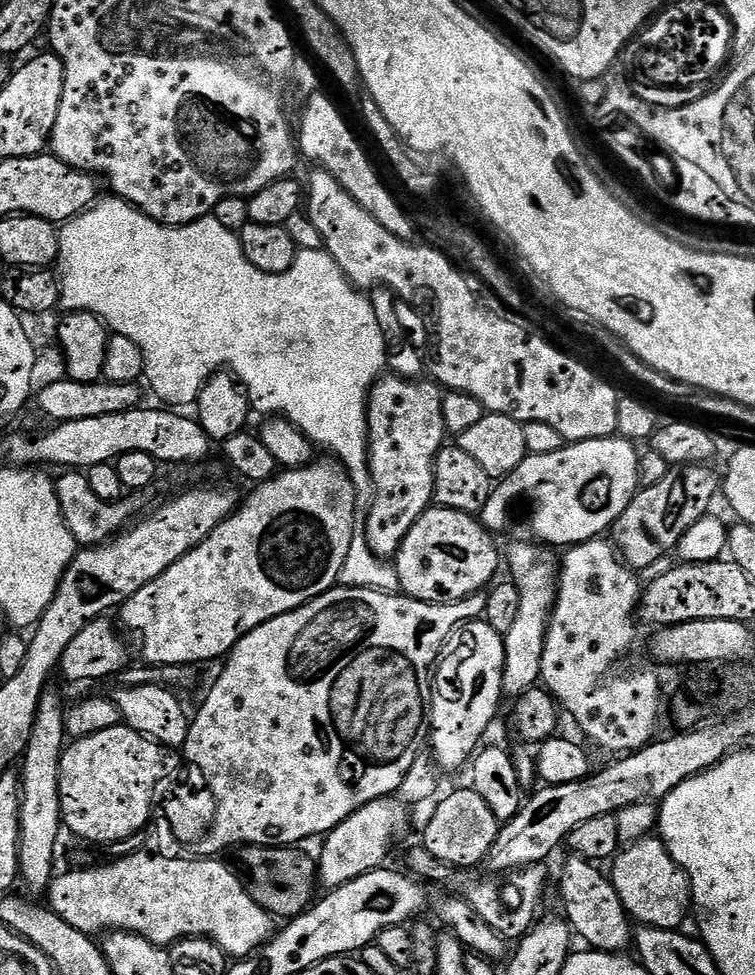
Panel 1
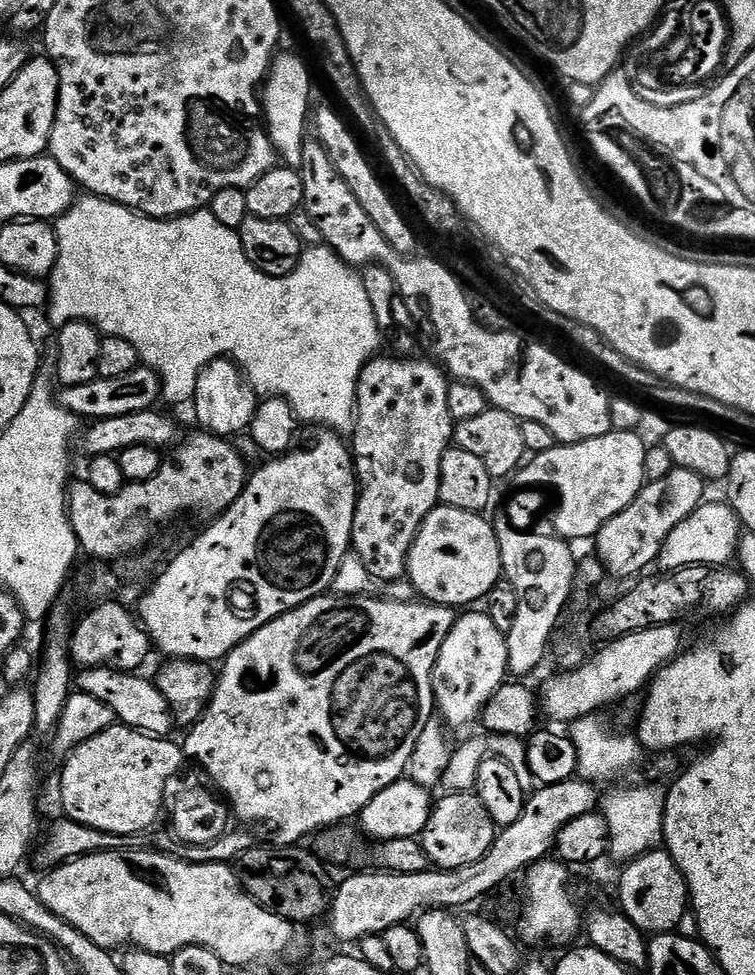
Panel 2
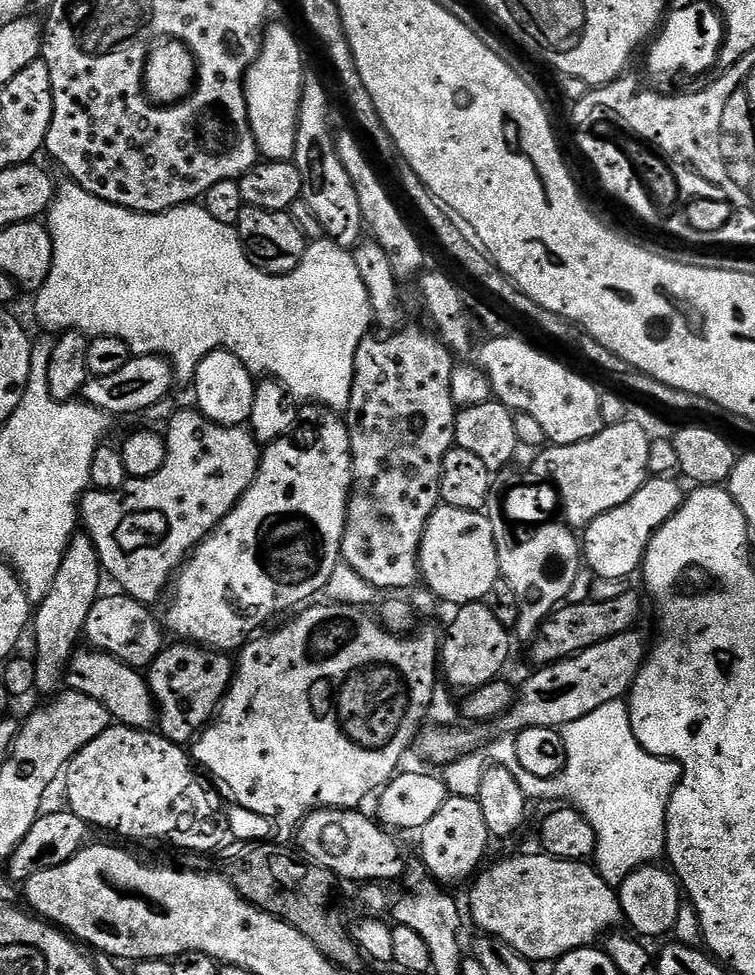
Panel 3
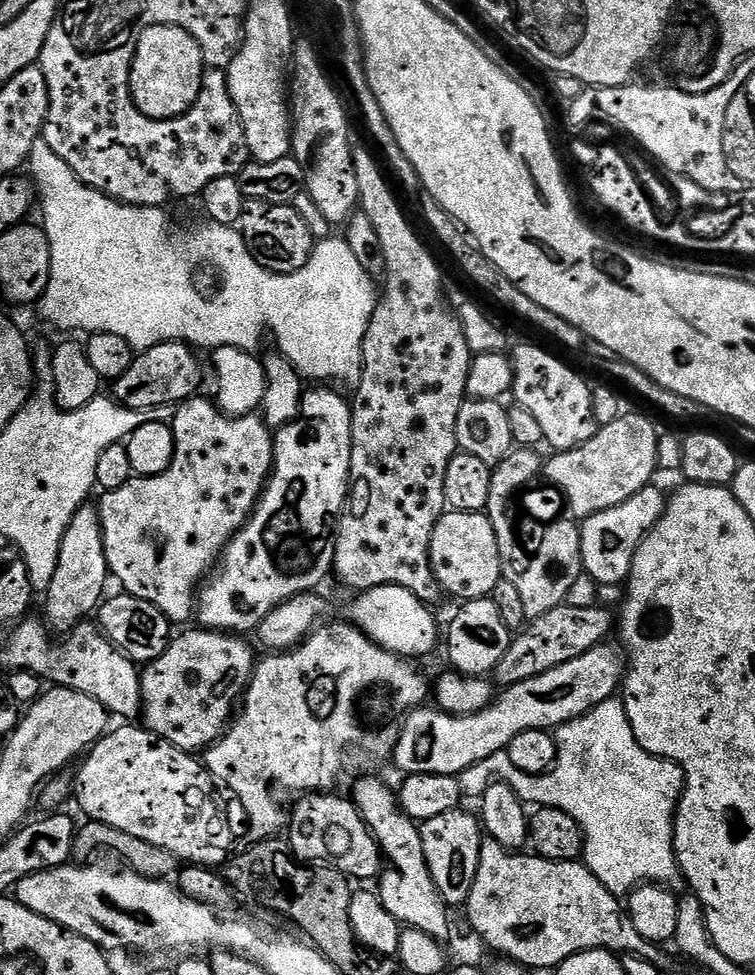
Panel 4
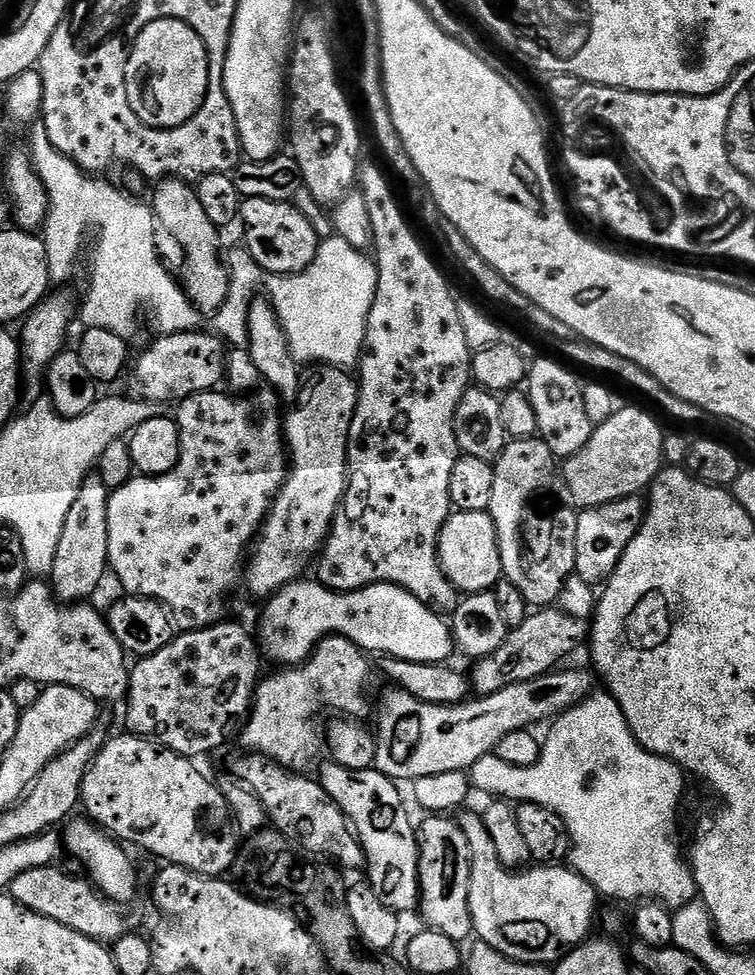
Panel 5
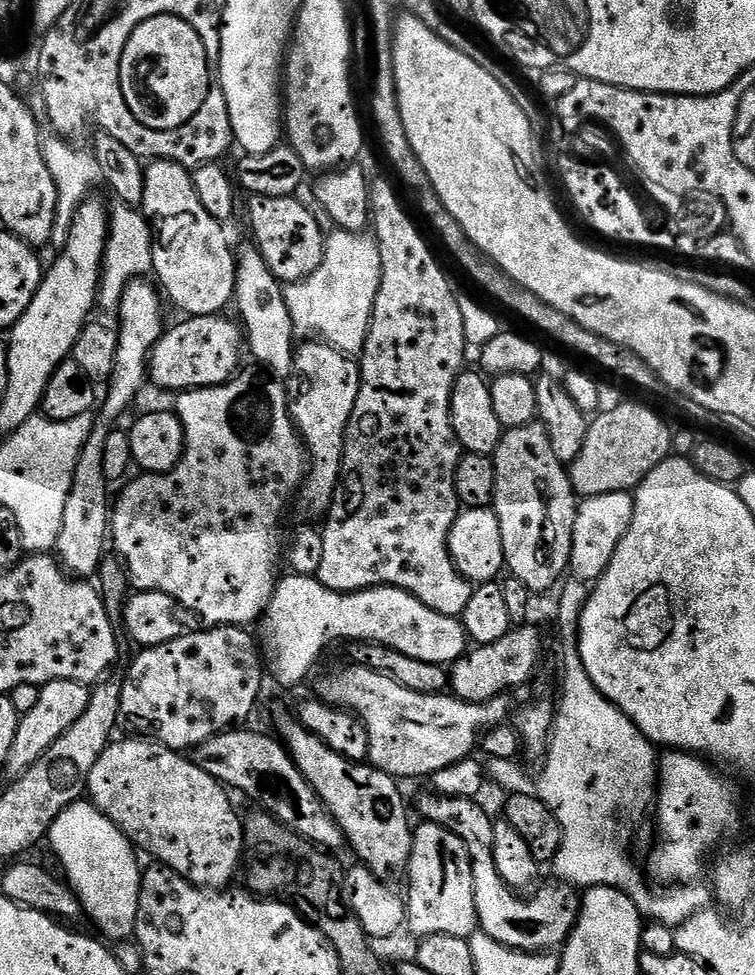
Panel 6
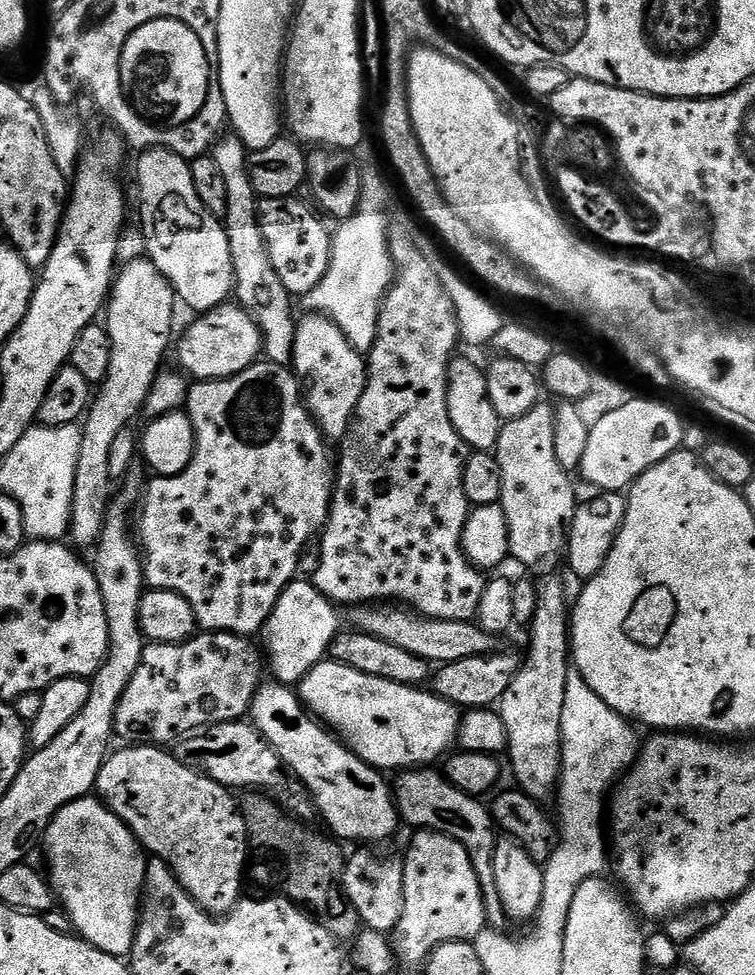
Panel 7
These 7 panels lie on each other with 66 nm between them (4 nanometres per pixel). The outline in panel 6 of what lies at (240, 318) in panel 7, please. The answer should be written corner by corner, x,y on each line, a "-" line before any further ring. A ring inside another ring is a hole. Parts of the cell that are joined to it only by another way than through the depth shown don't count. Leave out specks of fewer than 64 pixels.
188,316
182,319
181,324
173,328
171,325
148,357
151,383
157,388
179,394
193,388
213,388
233,379
241,367
240,355
245,355
246,341
241,325
235,319
227,320
226,316

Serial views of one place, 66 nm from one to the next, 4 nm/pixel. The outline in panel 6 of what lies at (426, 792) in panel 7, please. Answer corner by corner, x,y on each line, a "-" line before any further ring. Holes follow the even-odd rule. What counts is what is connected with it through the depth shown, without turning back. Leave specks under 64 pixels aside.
427,795
420,800
420,812
424,815
421,817
427,823
437,824
458,834
458,838
462,838
468,848
472,859
472,877
476,883
474,906
479,931
490,934
494,942
502,942
502,946
517,948
520,952
548,952
559,949
567,941
576,924
581,897
575,891
551,882
552,884
545,888
537,887
529,900
523,900
520,897
523,895
512,889
498,874
498,866
494,866
494,820
493,817
488,817
488,812
482,805
476,804
480,802
457,796

